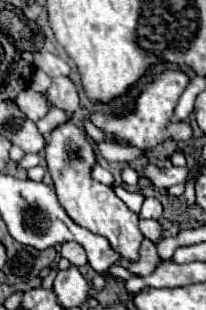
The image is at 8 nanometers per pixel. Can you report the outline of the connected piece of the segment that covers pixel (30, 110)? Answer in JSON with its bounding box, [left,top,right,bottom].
[16,88,48,122]

